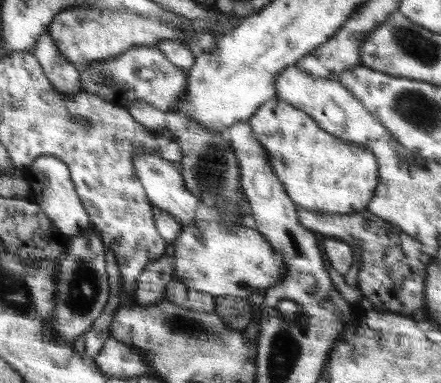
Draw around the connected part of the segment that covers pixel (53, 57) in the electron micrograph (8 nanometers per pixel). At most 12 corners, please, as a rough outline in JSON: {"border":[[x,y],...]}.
{"border":[[46,29],[30,50],[59,94],[84,92],[81,74]]}

